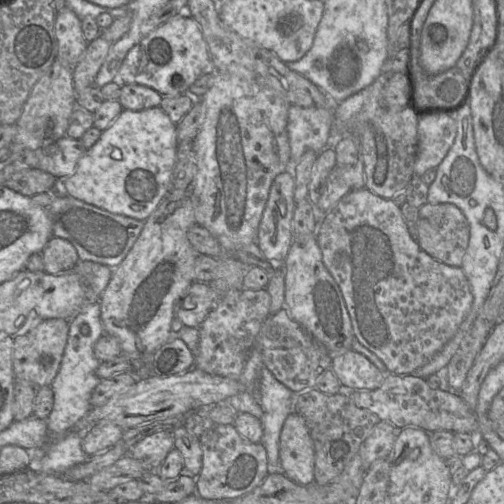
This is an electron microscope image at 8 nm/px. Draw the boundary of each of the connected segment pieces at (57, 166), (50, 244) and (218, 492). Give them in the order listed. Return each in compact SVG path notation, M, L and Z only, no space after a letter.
M64 136L48 146L22 151L18 162L26 167L46 171L57 179L64 179L74 173L78 160L86 151L80 139Z
M52 236L42 250L44 271L58 275L73 272L79 261L76 249L65 239Z
M208 422L199 437L202 448L202 469L196 477L196 494L210 500L230 499L253 491L267 476L268 461L262 443L245 440L233 424Z

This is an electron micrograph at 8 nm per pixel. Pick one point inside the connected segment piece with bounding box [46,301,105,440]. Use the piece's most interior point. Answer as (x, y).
(72, 387)

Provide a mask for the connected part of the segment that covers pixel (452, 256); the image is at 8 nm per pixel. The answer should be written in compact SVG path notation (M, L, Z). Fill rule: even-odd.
M426 203L418 209L417 243L432 258L451 267L461 267L470 238L469 223L462 211L451 203Z

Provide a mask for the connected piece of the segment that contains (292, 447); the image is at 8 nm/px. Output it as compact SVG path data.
M291 412L280 433L279 459L282 472L300 485L314 481L314 444L305 420Z

